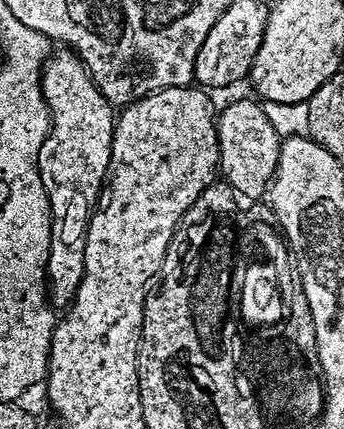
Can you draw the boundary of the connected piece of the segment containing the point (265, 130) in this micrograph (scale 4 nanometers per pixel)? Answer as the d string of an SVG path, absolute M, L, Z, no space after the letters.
M239 98L217 114L219 127L219 170L222 177L233 188L245 192L252 200L268 193L279 159L281 137L265 116L262 105L258 101L250 102L247 98Z

